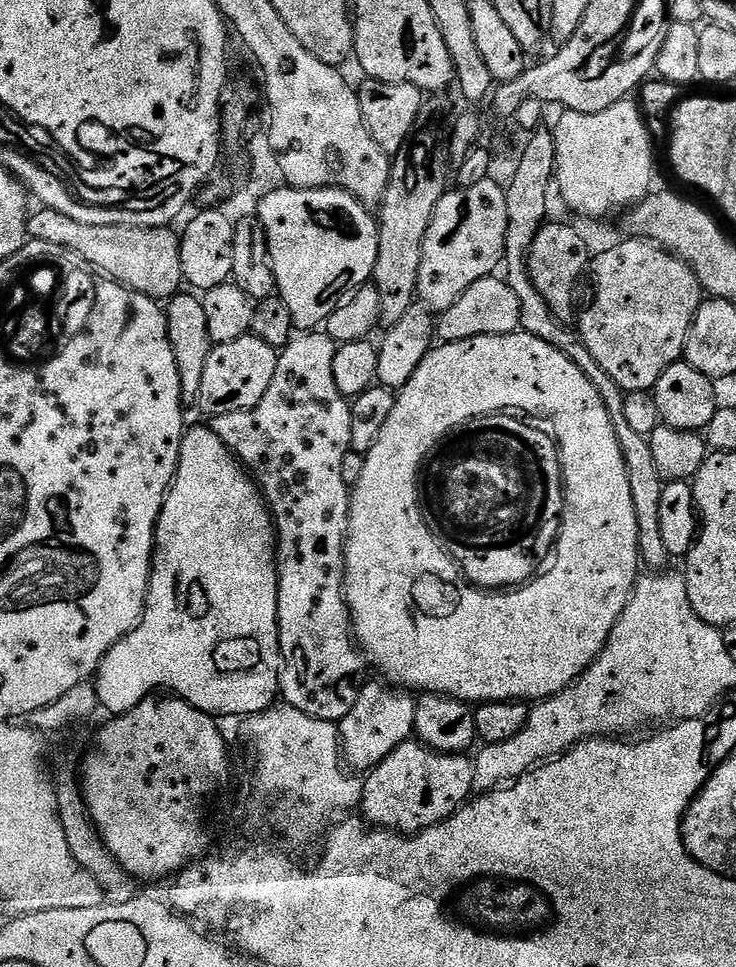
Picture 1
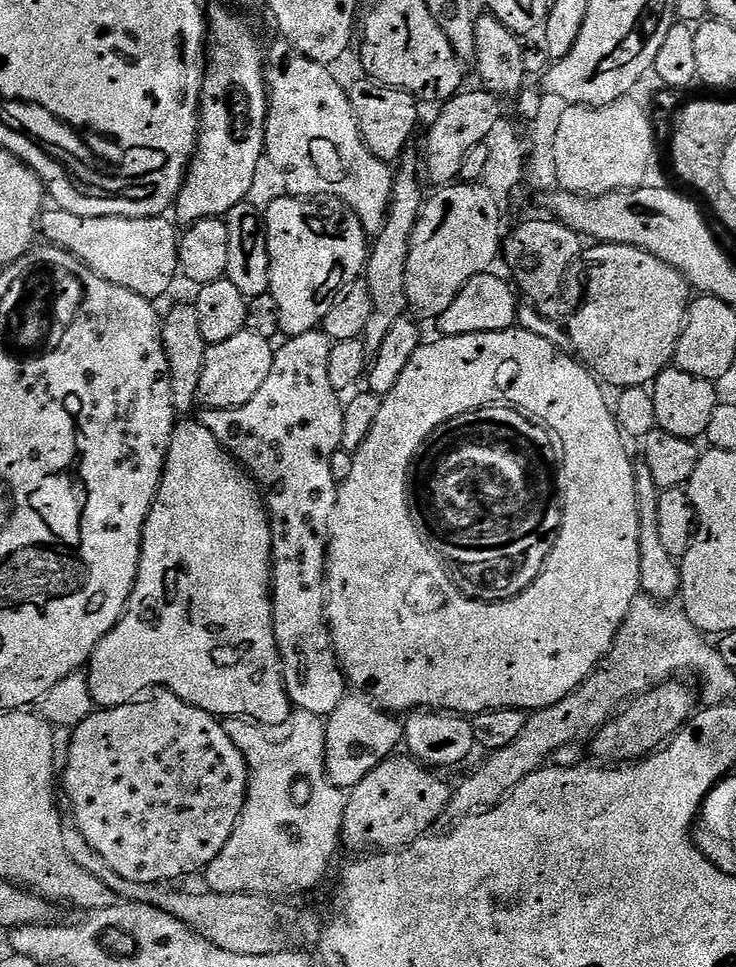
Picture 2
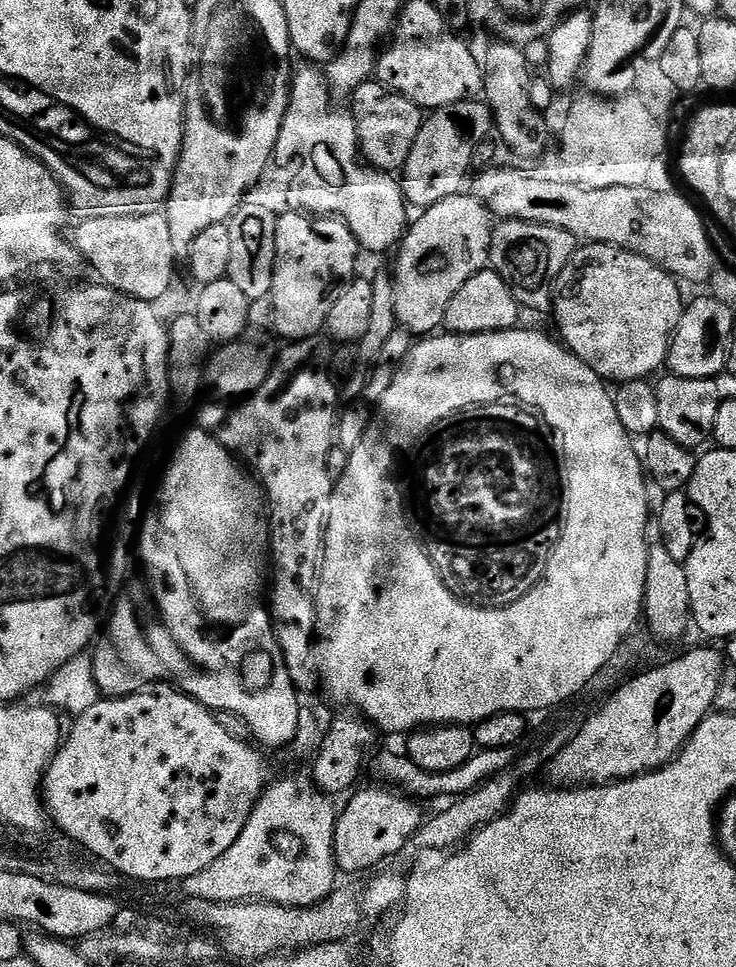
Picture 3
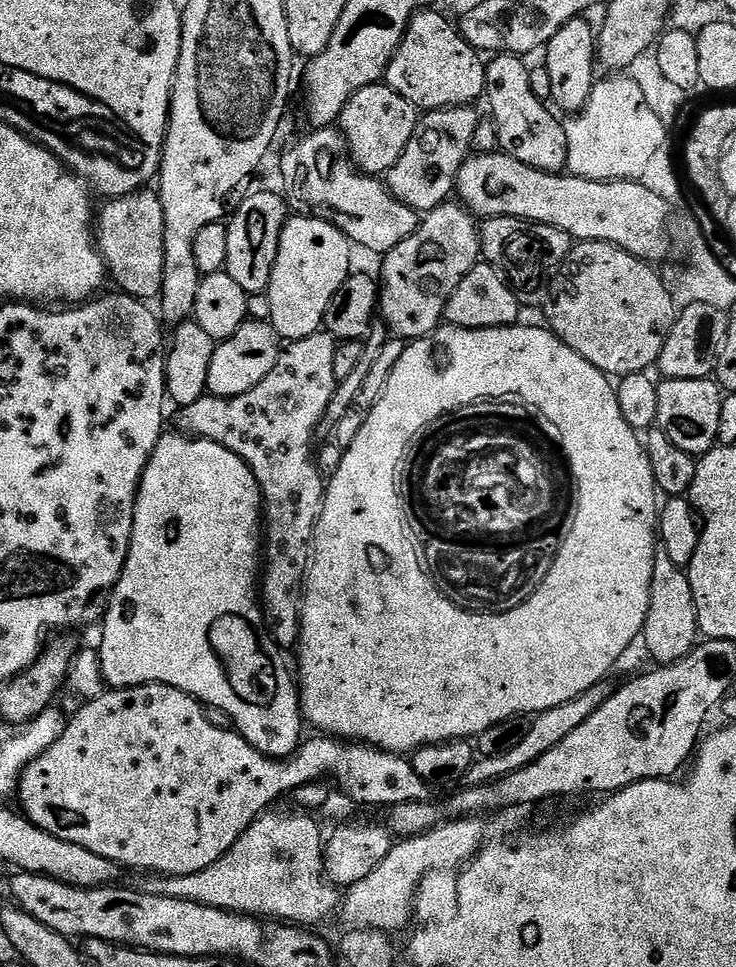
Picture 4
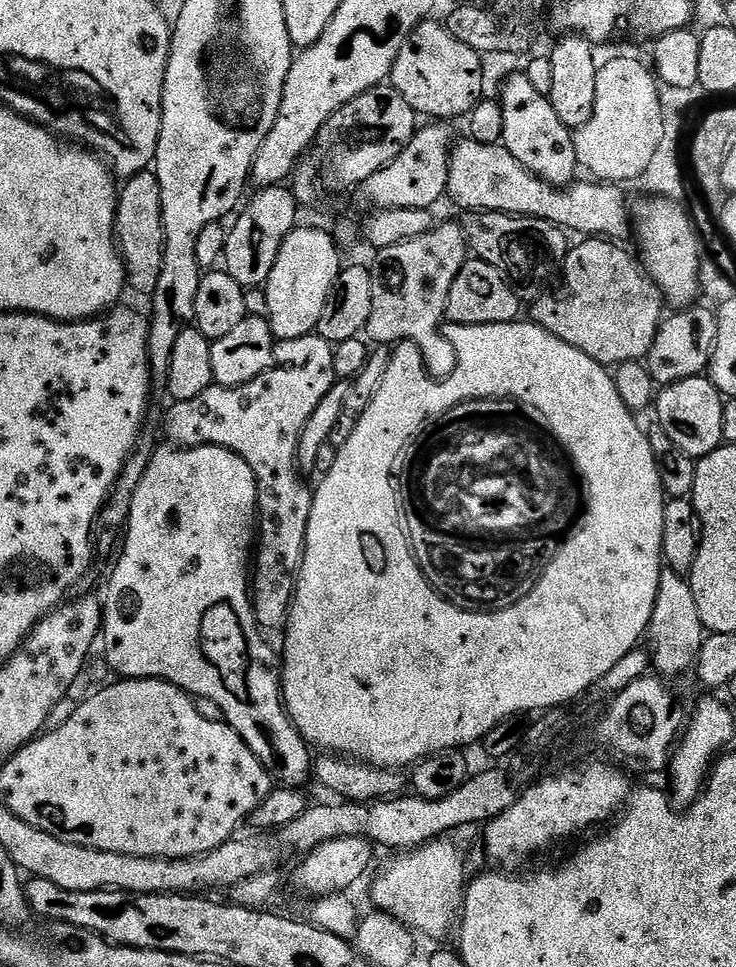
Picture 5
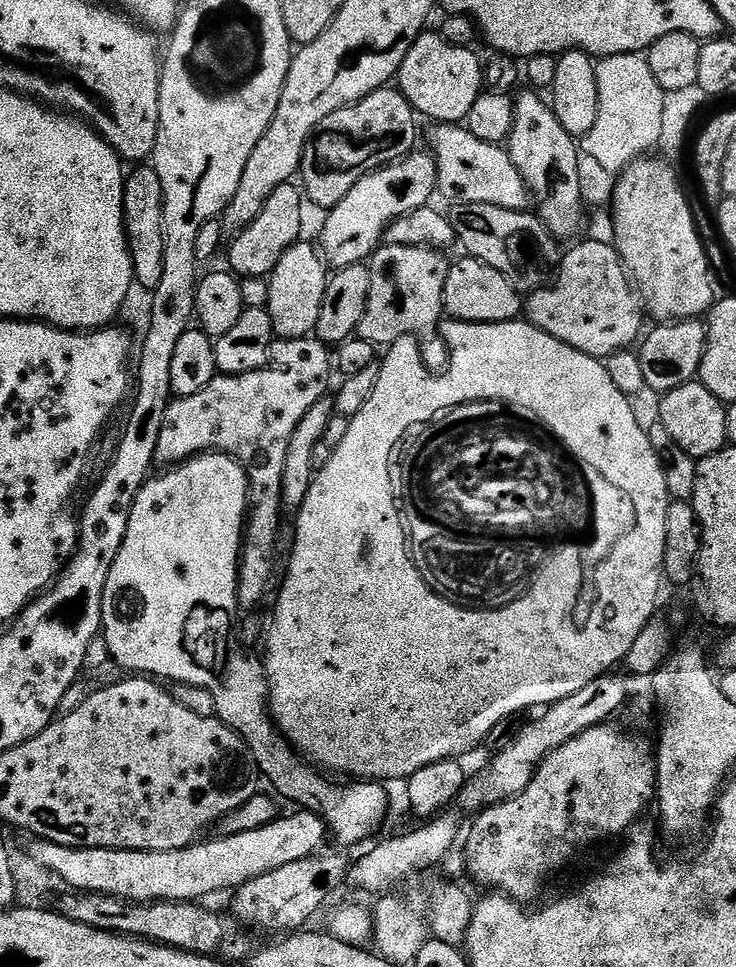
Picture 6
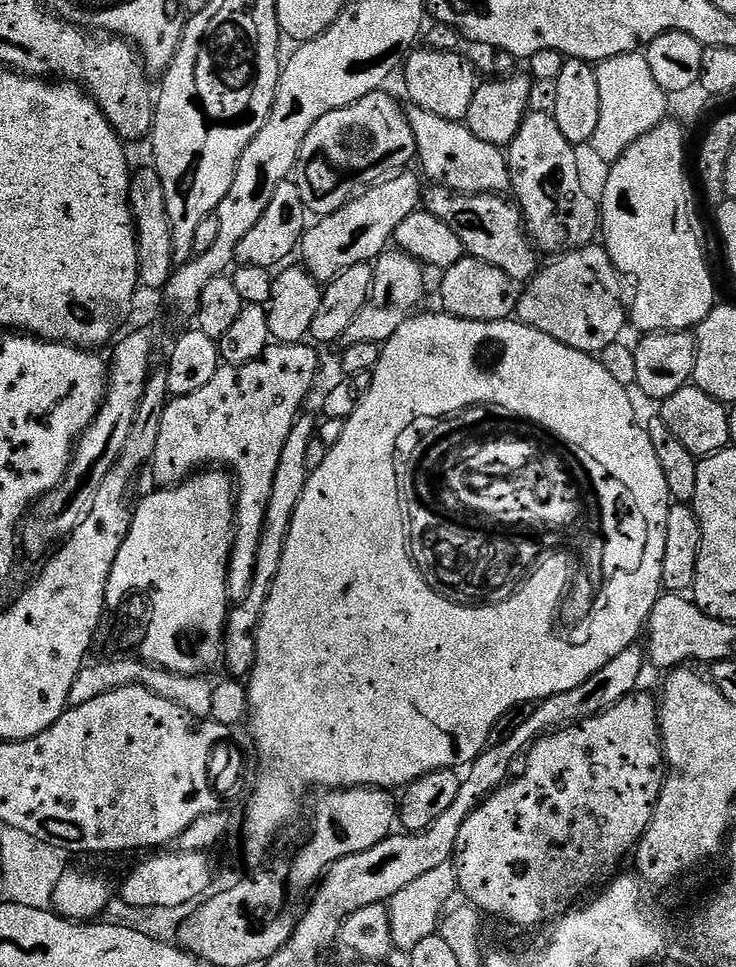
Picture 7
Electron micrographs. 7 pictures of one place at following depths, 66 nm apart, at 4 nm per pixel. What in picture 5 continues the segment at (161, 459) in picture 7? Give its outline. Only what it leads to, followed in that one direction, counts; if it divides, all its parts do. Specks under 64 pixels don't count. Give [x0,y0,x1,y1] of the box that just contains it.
[168,334,337,629]

